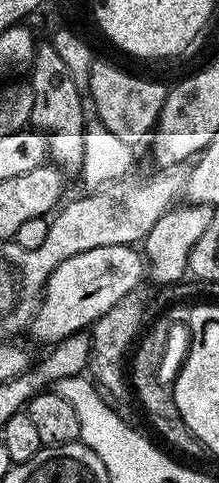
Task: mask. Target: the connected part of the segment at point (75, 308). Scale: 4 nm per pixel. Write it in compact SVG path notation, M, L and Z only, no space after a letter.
M101 246L100 248L88 248L88 252L80 252L76 256L71 258L66 258L59 264L59 266L54 269L48 276L46 281L46 286L42 289L42 302L38 306L38 311L34 317L34 321L30 323L28 330L29 333L34 333L34 338L38 342L47 342L47 344L53 344L64 340L68 336L73 334L79 334L85 331L87 328L93 327L96 320L100 320L100 316L104 316L104 312L108 312L108 308L112 308L116 304L120 304L120 300L124 300L124 296L128 296L128 292L139 289L143 285L142 273L145 275L147 273L148 267L144 261L143 255L141 253L137 254L137 249L134 246Z

